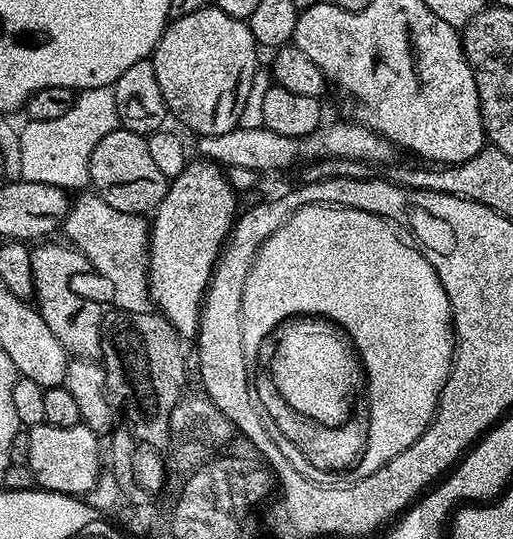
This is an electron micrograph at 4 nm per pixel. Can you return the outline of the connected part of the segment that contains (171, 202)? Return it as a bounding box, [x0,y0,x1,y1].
[148,158,239,341]

